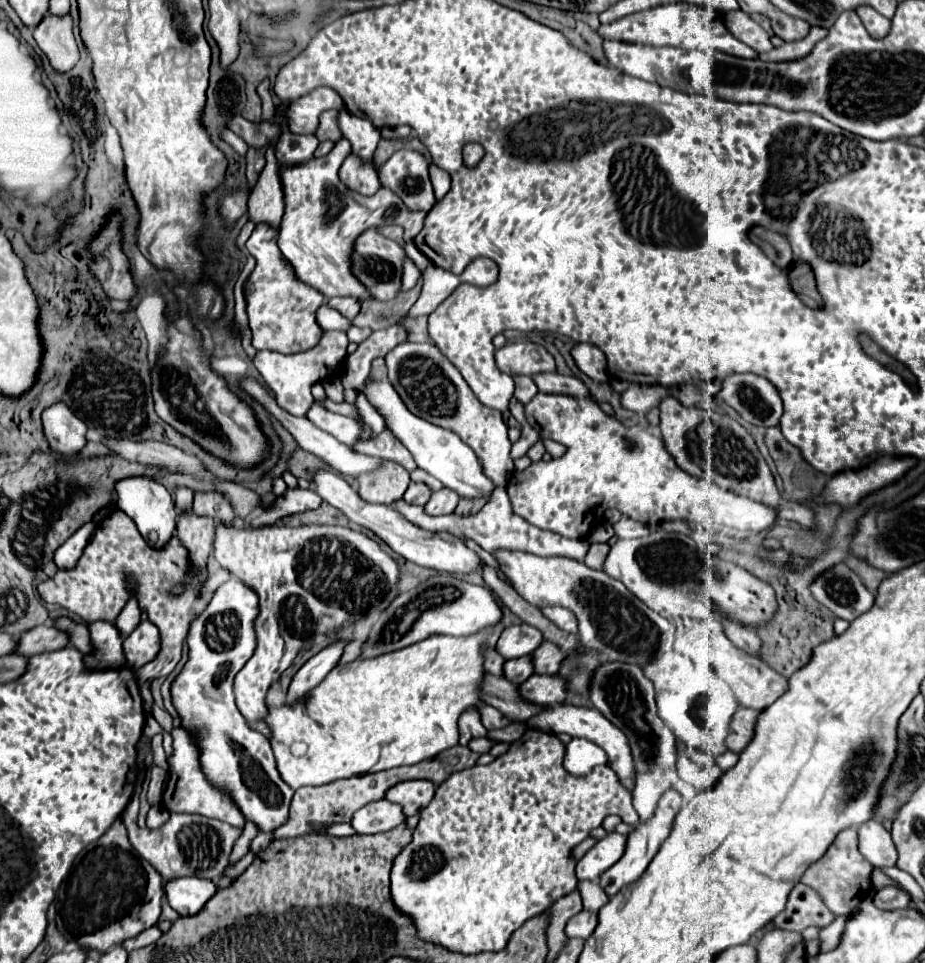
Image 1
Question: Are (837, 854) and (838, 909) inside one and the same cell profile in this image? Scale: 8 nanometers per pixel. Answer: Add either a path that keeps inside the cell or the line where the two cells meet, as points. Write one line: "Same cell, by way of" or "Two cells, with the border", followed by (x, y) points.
Same cell, by way of (833, 882)

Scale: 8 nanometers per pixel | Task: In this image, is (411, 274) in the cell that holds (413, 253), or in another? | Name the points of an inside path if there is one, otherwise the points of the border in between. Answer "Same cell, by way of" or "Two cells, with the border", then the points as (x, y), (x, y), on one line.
Two cells, with the border (407, 258), (411, 259), (411, 261), (413, 261), (413, 263), (416, 266), (418, 266), (419, 271), (422, 272)

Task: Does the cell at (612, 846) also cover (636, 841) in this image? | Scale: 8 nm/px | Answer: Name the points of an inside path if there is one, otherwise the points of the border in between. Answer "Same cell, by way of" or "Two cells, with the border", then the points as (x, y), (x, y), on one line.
Two cells, with the border (598, 880), (599, 877), (603, 876), (603, 873), (607, 872), (607, 869), (613, 867), (623, 856), (626, 849), (626, 836)

